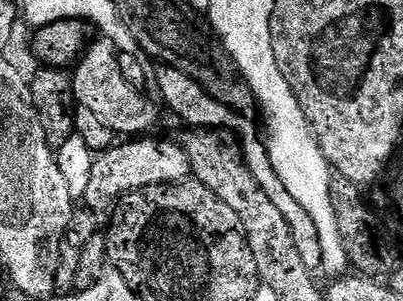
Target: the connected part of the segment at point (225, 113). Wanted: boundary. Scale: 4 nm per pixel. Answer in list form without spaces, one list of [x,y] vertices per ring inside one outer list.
[[[162,67],[159,70],[158,89],[162,92],[162,101],[186,124],[186,127],[223,125],[226,129],[235,129],[242,136],[240,156],[244,164],[252,171],[252,175],[256,175],[256,183],[260,183],[260,187],[264,187],[264,191],[268,191],[268,199],[272,199],[272,203],[276,203],[280,215],[284,215],[284,219],[288,219],[288,227],[292,227],[292,239],[296,239],[296,251],[300,251],[300,260],[304,263],[304,267],[308,267],[311,271],[321,270],[320,235],[316,235],[316,226],[312,224],[308,211],[304,211],[304,207],[300,207],[300,203],[296,203],[295,197],[288,192],[288,187],[284,187],[284,183],[280,183],[280,175],[276,175],[276,171],[272,167],[272,159],[266,150],[265,140],[260,136],[259,126],[257,129],[252,122],[246,121],[250,119],[239,115],[230,106],[215,101],[214,94],[198,81],[193,81],[188,75],[169,67]]]

